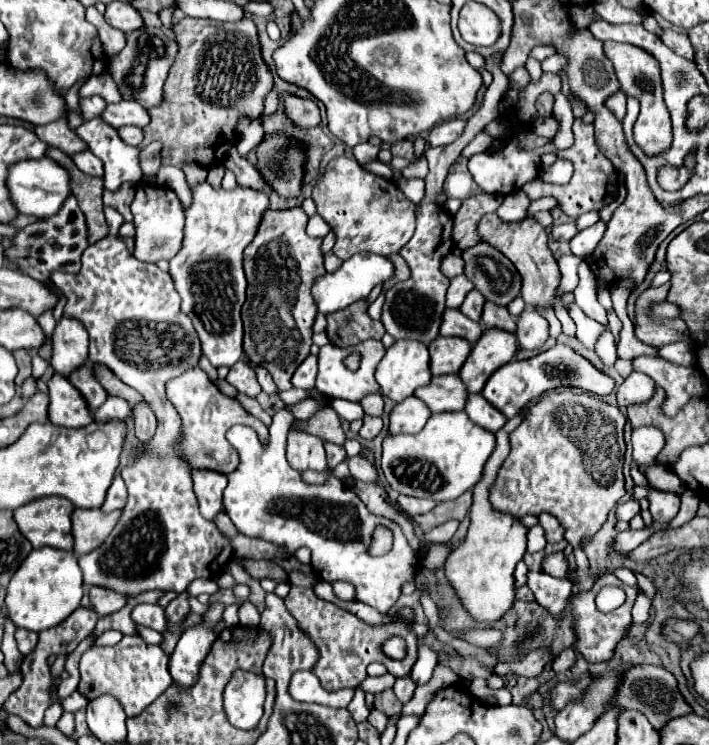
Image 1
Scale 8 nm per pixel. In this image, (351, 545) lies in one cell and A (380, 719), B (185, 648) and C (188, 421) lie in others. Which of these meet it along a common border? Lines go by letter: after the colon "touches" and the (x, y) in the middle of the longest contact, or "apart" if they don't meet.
A: apart
B: apart
C: touches (235, 447)

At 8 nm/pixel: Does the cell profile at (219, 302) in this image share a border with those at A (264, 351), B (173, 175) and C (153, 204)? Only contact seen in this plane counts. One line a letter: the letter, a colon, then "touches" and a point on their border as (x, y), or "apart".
A: touches (246, 282)
B: touches (191, 198)
C: touches (182, 236)

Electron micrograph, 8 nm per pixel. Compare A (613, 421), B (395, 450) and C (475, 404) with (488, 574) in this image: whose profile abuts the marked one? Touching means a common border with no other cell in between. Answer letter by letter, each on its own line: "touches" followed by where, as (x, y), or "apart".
A: touches (498, 468)
B: touches (487, 460)
C: touches (503, 427)

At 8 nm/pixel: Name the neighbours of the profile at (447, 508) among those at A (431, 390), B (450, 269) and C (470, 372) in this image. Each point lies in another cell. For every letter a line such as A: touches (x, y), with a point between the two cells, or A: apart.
A: apart
B: apart
C: apart

